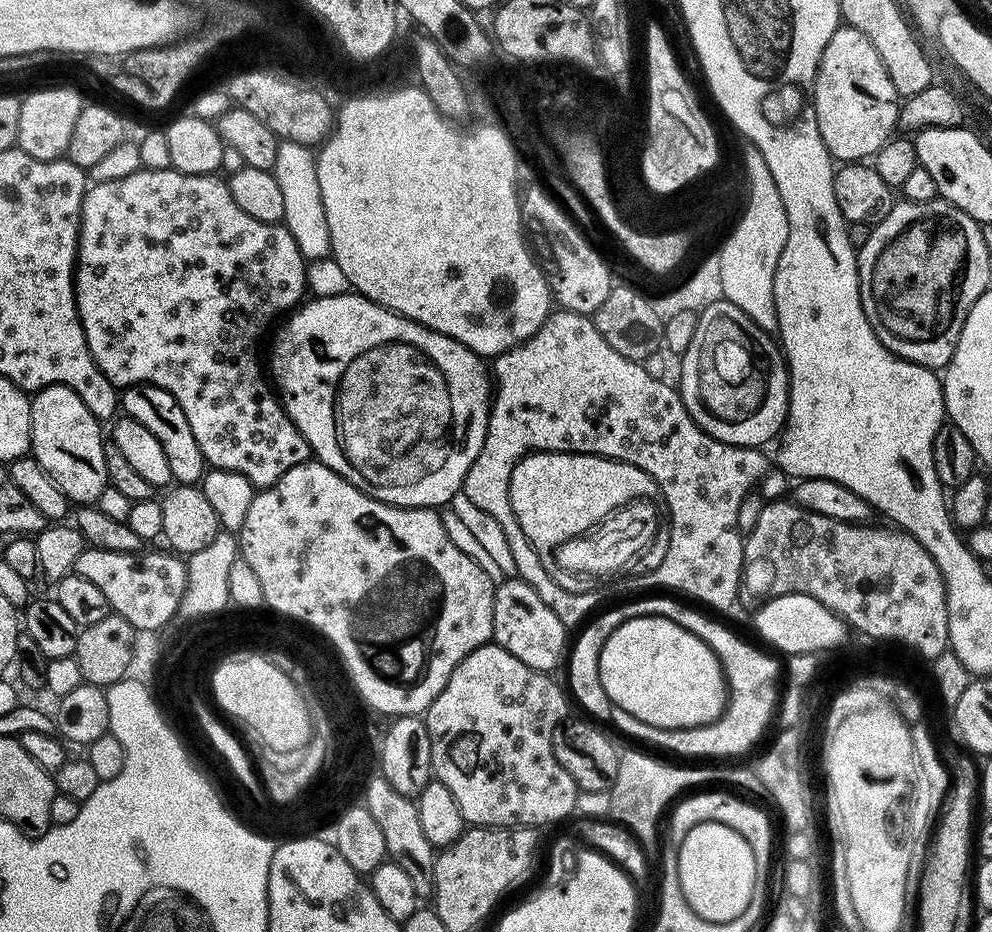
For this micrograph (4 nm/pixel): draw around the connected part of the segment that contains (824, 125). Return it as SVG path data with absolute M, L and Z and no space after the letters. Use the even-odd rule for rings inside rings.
M847 26L837 28L830 42L826 42L826 50L822 50L816 84L812 87L812 105L816 108L818 130L833 161L864 162L875 157L876 152L887 140L893 139L897 131L901 103L902 98L894 90L894 82L890 82L890 74L886 74L886 66L882 66L882 58L878 58L878 50L870 46L870 38Z

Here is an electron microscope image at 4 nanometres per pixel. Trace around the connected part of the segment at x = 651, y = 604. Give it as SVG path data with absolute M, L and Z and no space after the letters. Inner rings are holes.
M648 594L645 596L648 596L645 600L628 600L625 604L618 605L617 608L605 607L603 610L597 611L575 633L575 635L577 634L576 641L573 644L571 641L570 651L566 656L566 664L568 660L568 684L566 683L566 688L570 693L571 699L575 703L577 700L589 712L589 714L587 713L589 717L597 716L597 718L592 717L597 721L607 721L611 717L614 707L612 699L608 697L606 690L602 686L602 678L600 677L600 659L602 658L602 646L606 646L606 638L610 638L610 634L614 634L614 630L618 630L618 626L622 626L622 622L633 620L639 616L664 616L668 620L675 621L681 619L679 602L671 600L671 598L676 598L668 594L657 595L660 596L657 600L652 597L655 595Z

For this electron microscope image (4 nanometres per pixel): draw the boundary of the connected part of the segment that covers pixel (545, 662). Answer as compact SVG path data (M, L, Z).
M518 578L505 579L503 584L495 585L494 594L494 630L492 631L495 643L510 650L514 658L522 658L526 666L539 672L551 673L556 663L561 663L566 652L566 629L562 622L558 622L558 614L526 586Z

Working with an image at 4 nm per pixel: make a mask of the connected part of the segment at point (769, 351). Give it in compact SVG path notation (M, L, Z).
M721 298L715 300L710 306L703 308L698 315L698 326L694 330L694 338L690 338L690 346L682 354L681 360L684 361L680 364L680 384L678 383L678 391L684 400L686 410L692 415L694 422L703 432L708 432L714 438L718 438L727 444L736 444L740 448L764 446L767 440L773 439L772 441L775 441L781 435L784 422L788 419L788 389L790 387L788 366L777 341L769 333L758 327L738 306L734 306L730 301Z

